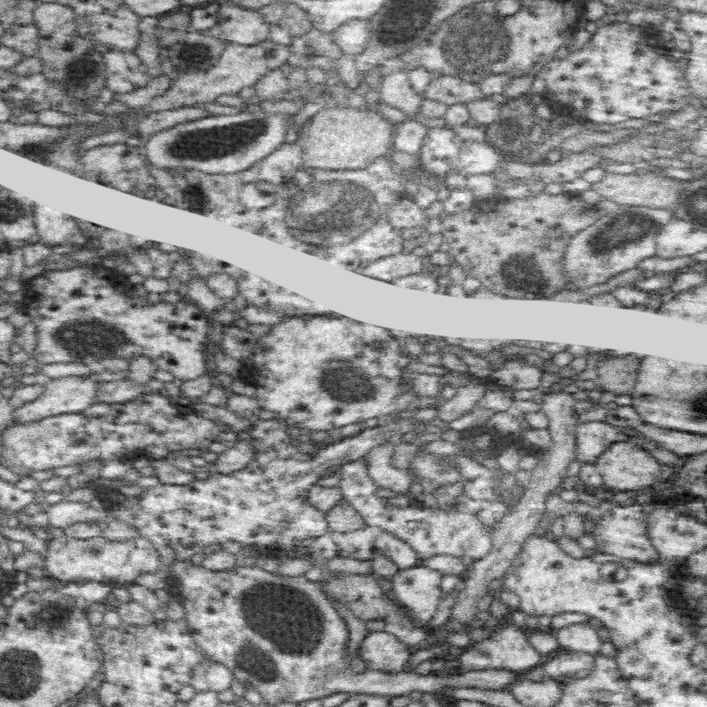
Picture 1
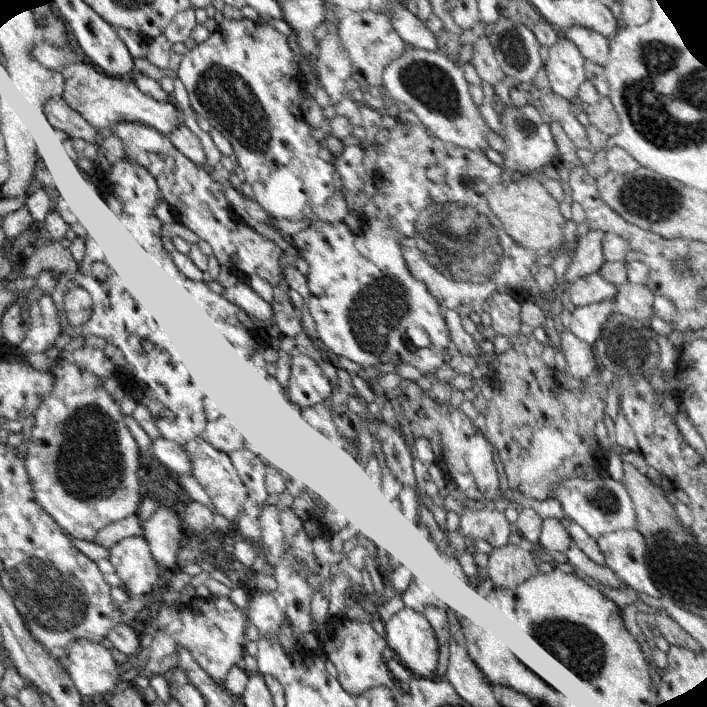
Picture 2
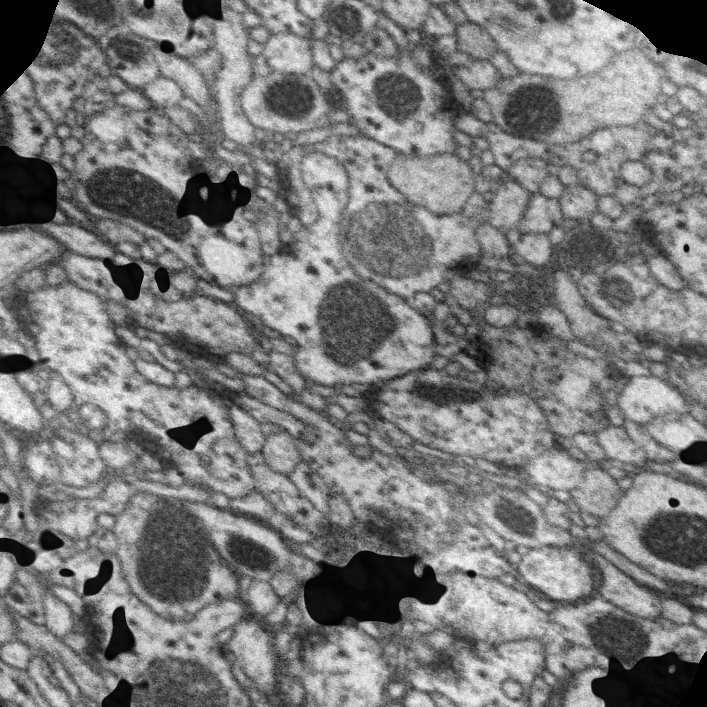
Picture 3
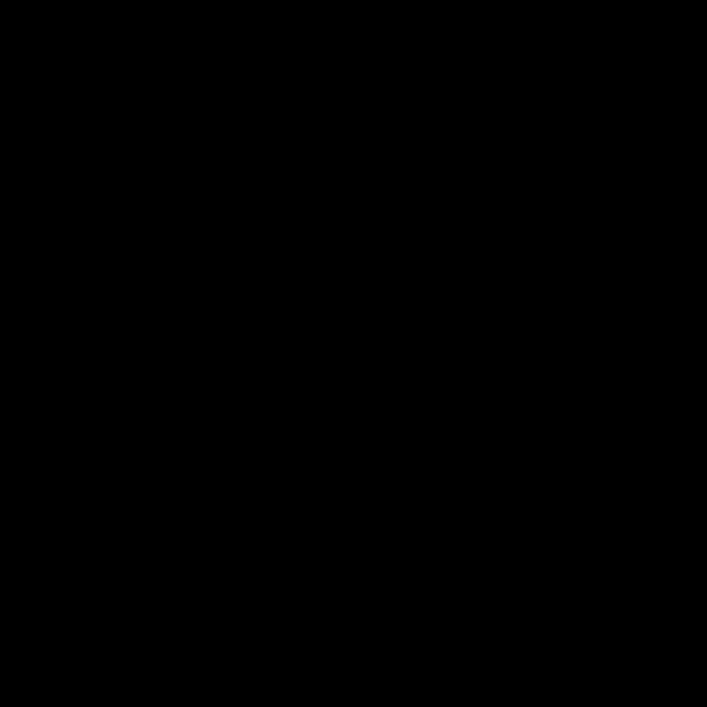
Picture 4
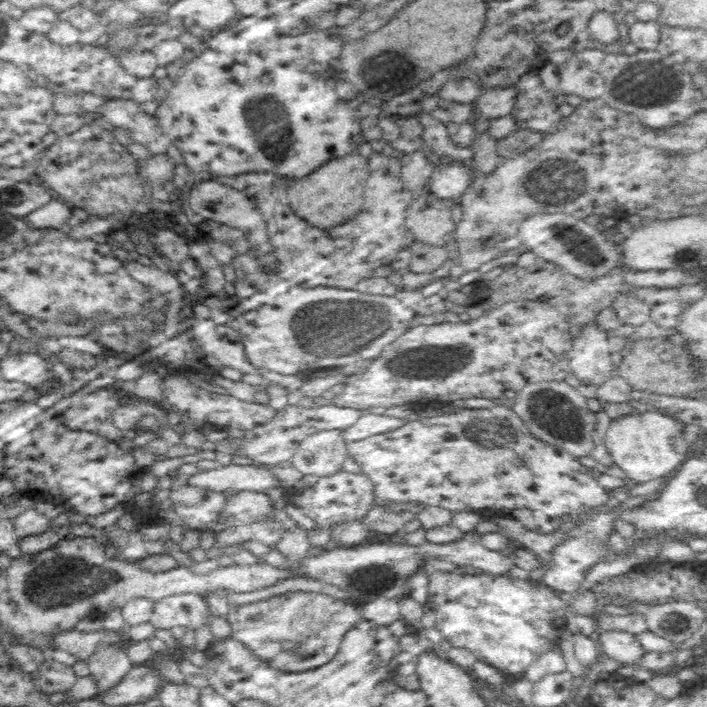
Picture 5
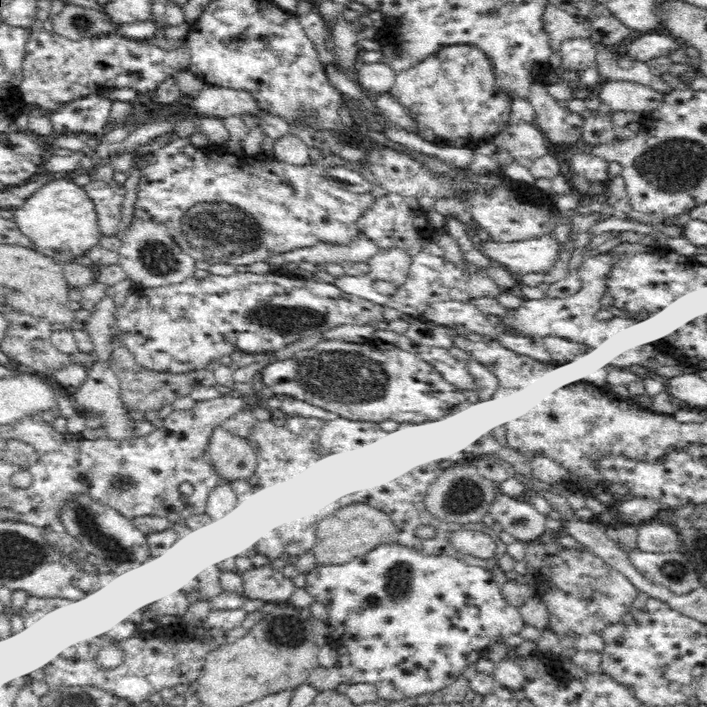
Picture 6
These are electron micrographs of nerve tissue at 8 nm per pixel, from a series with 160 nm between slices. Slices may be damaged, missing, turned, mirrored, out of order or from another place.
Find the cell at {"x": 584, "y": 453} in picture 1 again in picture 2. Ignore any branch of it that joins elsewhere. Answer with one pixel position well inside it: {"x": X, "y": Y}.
{"x": 422, "y": 592}

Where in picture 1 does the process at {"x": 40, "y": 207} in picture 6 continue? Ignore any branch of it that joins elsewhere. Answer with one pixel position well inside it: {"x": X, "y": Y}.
{"x": 624, "y": 466}

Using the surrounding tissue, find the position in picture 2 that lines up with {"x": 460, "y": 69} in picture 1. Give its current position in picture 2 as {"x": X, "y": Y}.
{"x": 655, "y": 267}

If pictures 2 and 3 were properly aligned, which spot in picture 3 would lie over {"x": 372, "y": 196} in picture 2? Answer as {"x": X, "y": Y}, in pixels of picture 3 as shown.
{"x": 296, "y": 226}

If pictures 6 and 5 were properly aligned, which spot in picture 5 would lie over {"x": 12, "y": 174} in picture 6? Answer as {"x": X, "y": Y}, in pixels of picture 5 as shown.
{"x": 702, "y": 473}

